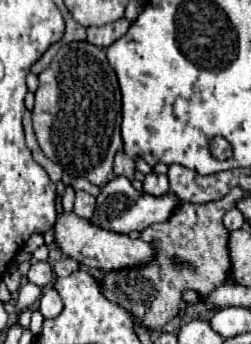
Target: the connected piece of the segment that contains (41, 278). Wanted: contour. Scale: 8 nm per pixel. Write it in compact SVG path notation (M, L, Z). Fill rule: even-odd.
M34 261L30 271L28 271L28 281L38 285L38 287L46 287L52 281L52 267L48 265L48 261Z

